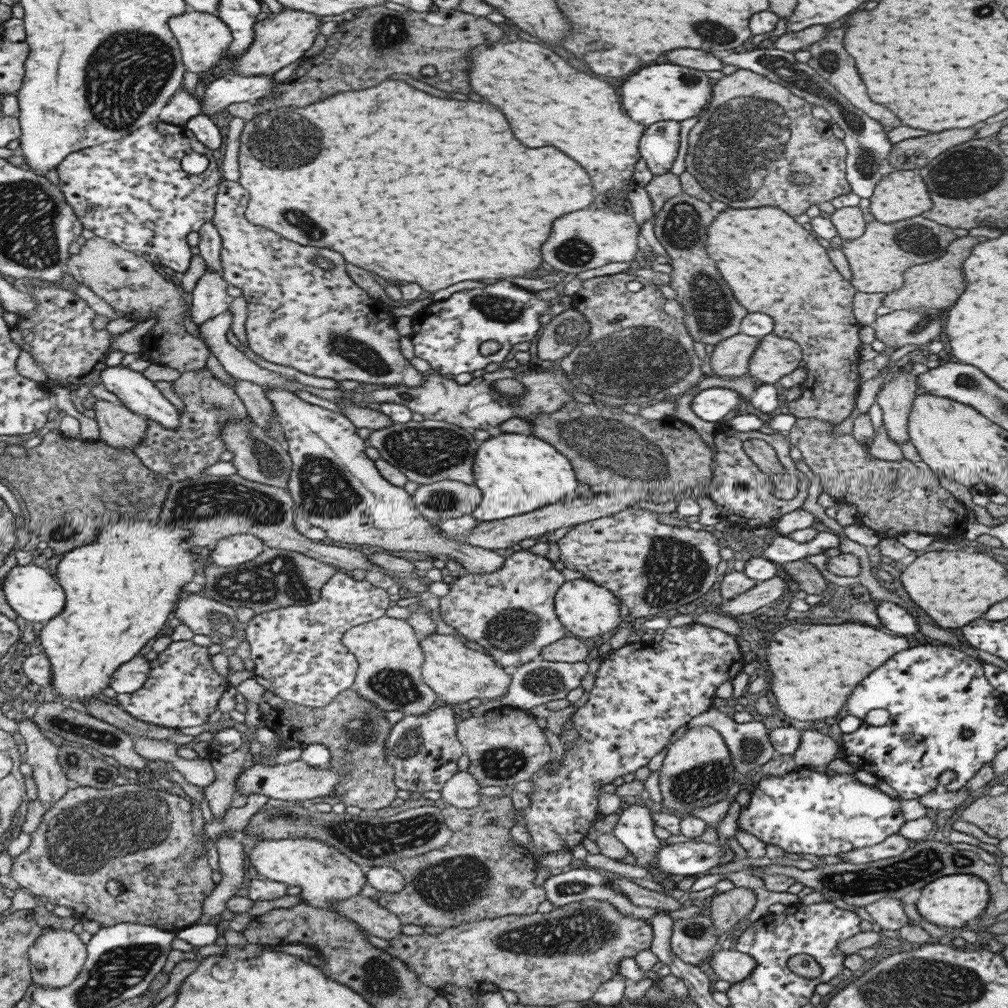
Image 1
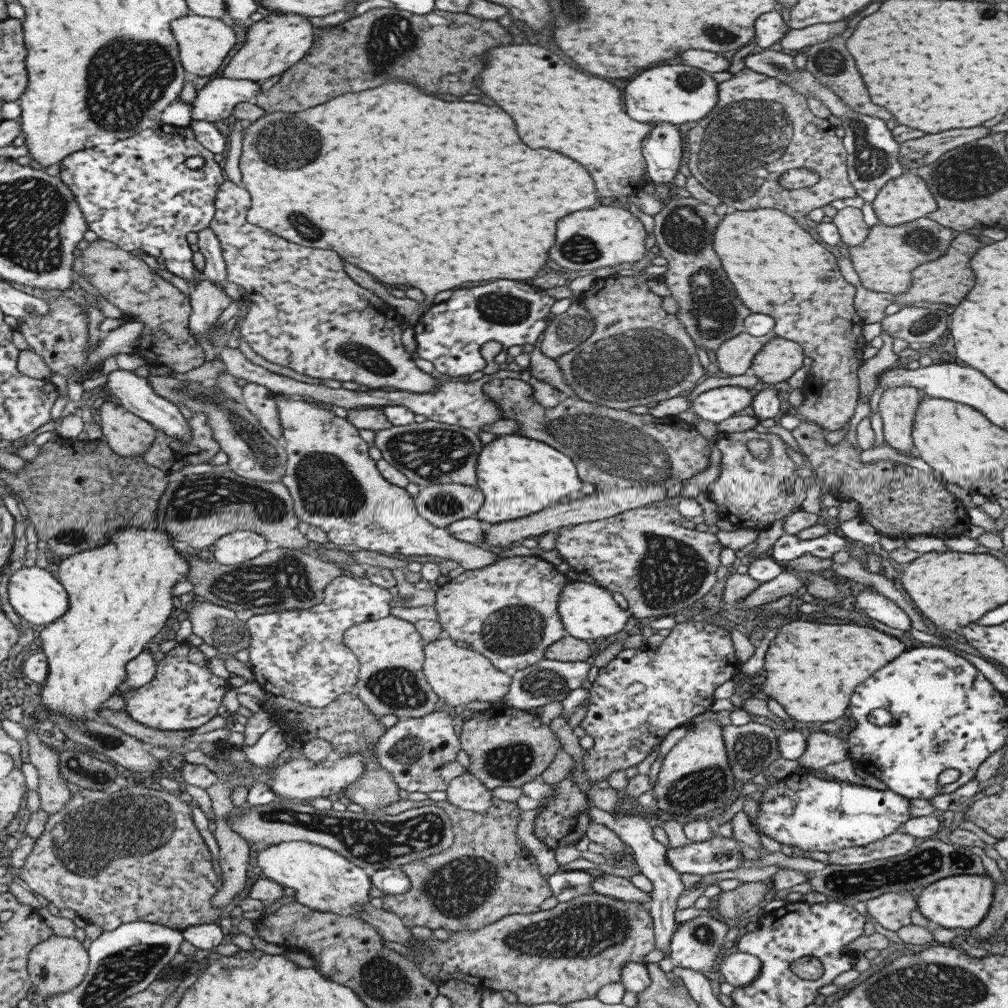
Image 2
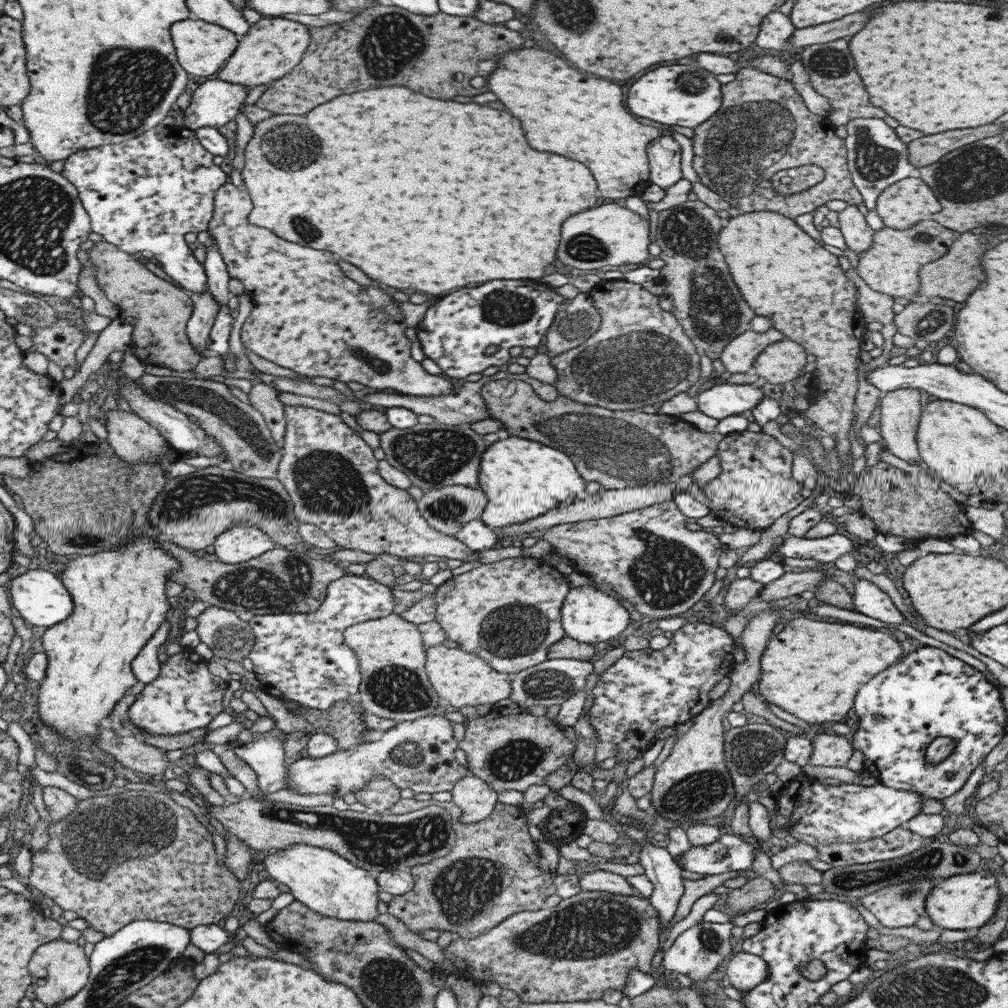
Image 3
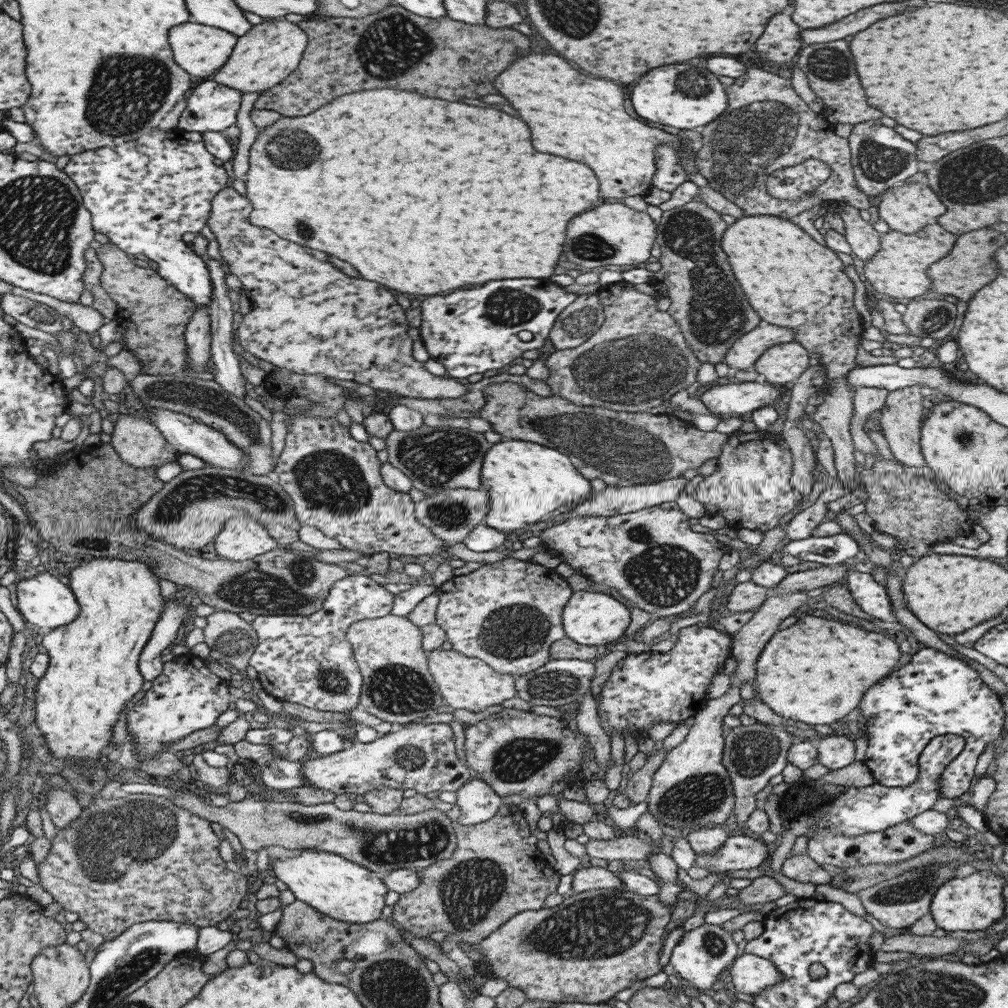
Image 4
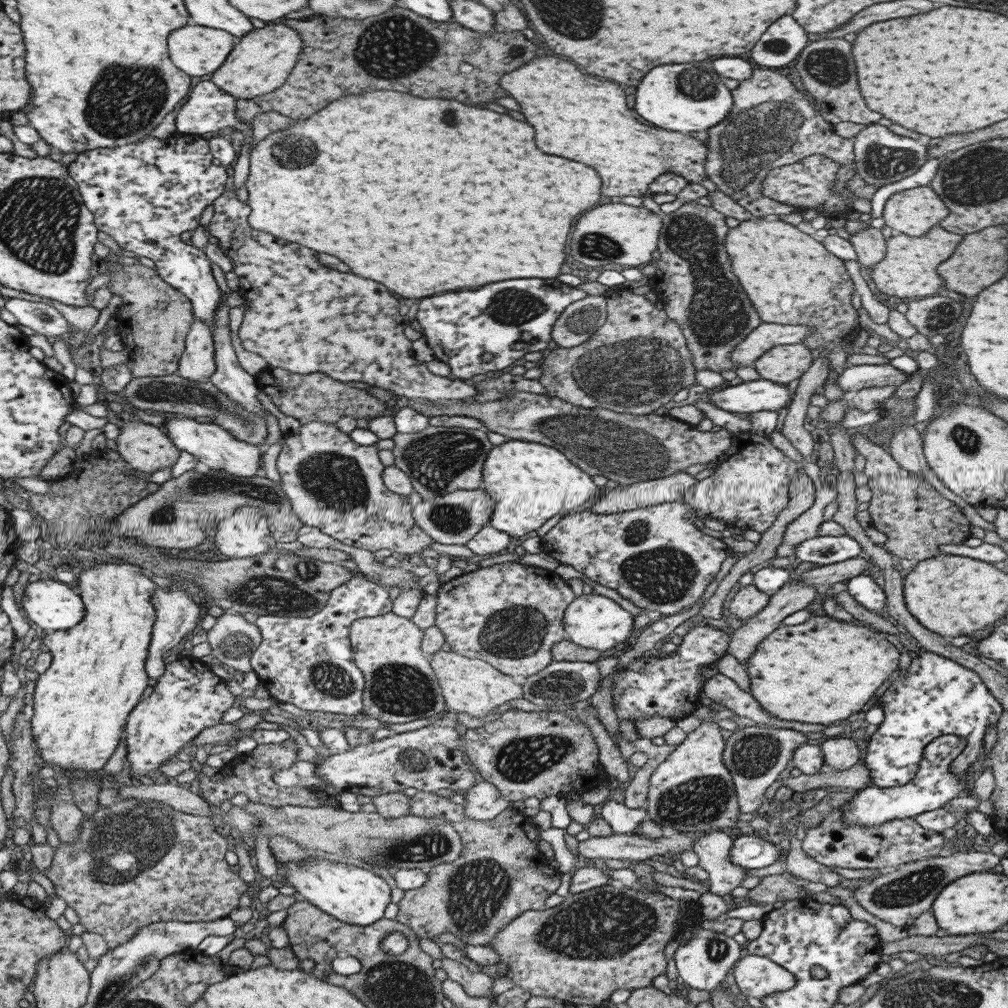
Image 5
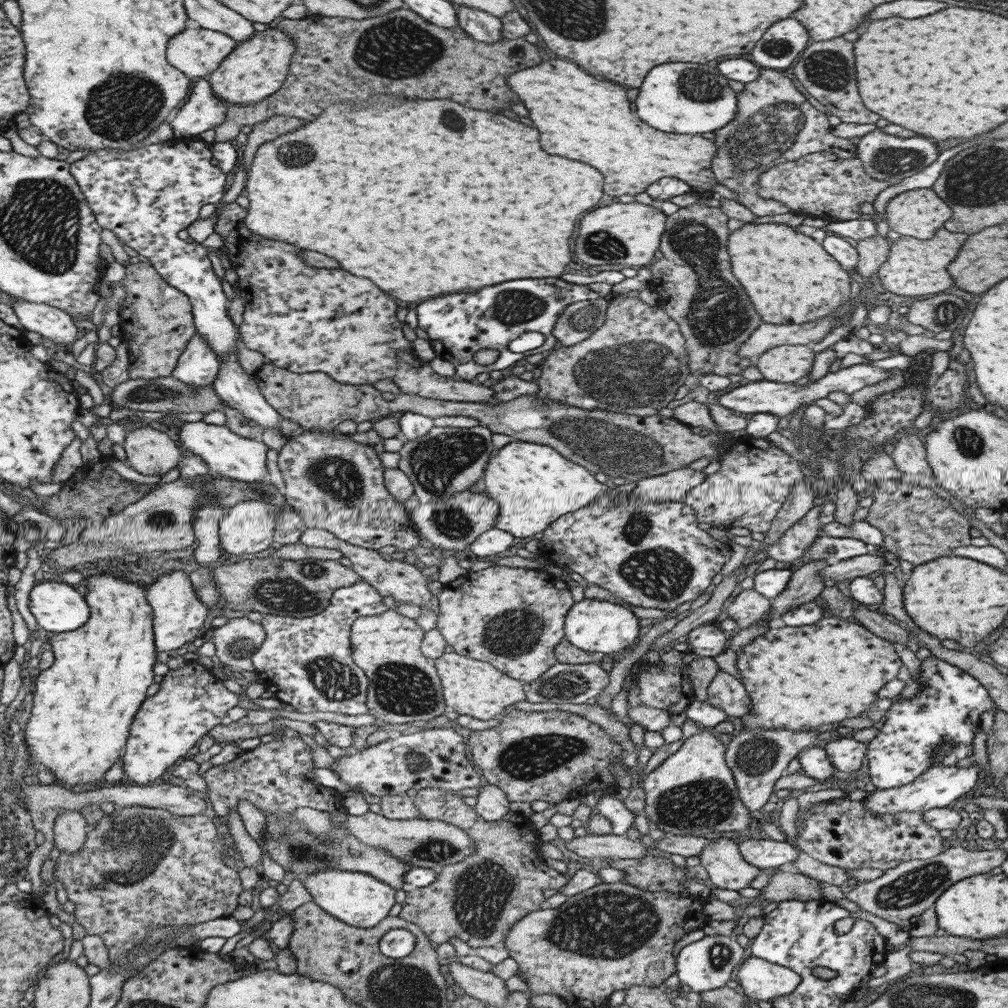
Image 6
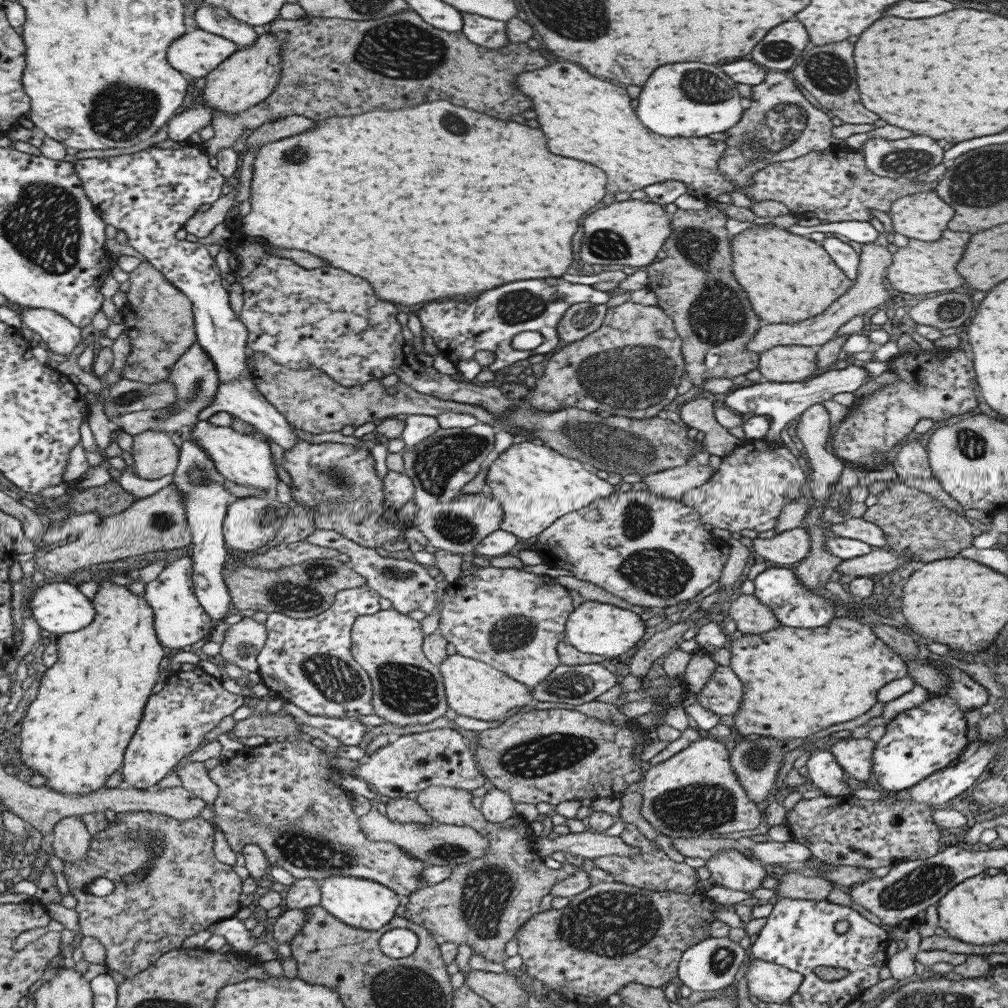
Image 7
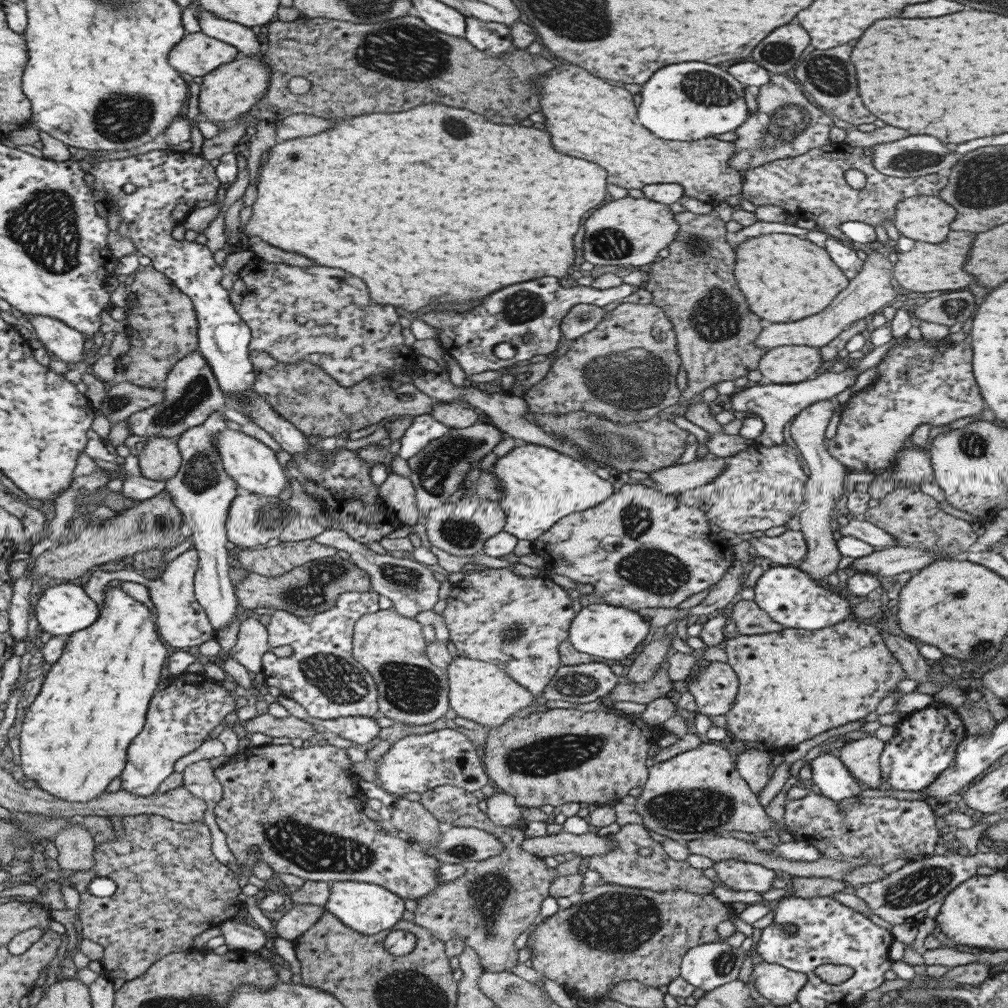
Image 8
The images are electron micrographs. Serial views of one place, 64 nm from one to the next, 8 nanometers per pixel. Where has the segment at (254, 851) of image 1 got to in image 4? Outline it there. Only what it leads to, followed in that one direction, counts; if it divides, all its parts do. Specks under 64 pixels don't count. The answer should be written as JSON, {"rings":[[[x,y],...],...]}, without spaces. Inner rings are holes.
{"rings":[[[301,850],[297,856],[270,862],[273,876],[281,881],[295,899],[329,918],[361,924],[380,918],[387,891],[381,875],[353,864],[343,857],[317,850]]]}

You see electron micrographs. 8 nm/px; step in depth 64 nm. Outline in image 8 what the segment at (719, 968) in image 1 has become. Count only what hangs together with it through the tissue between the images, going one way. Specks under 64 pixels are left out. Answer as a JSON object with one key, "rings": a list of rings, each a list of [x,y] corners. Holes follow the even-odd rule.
{"rings":[[[761,961],[751,972],[754,990],[775,1007],[796,1001],[797,991],[805,984],[803,973],[787,970],[782,966]]]}

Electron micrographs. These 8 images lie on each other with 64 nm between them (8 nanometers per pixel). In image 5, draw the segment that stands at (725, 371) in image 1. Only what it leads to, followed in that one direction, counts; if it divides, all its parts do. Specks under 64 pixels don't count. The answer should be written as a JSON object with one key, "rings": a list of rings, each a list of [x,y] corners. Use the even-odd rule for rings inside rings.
{"rings":[[[759,324],[731,350],[731,363],[739,367],[751,367],[752,363],[773,348],[773,346],[802,344],[803,338],[809,338],[813,329],[808,326]]]}

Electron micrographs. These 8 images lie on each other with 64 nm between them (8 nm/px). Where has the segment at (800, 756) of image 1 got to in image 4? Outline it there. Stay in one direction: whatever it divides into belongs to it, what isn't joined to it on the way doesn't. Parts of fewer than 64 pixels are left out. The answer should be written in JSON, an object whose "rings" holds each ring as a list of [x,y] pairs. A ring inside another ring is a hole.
{"rings":[[[844,735],[826,736],[815,743],[816,762],[830,771],[853,762],[853,741]]]}

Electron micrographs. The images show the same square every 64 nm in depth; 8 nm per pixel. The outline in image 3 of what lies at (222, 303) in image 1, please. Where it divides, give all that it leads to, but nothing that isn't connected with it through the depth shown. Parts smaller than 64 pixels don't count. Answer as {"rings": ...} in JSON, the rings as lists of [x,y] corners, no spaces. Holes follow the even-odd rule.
{"rings":[[[208,288],[200,293],[189,293],[192,311],[185,327],[185,336],[195,352],[201,354],[209,342],[209,334],[219,305]]]}

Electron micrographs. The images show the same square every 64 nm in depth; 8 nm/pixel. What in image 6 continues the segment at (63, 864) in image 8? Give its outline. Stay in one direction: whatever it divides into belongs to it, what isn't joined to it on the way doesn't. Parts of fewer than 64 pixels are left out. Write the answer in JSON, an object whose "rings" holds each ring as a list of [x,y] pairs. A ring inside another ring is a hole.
{"rings":[[[80,812],[57,815],[52,826],[53,848],[61,854],[75,854],[83,848],[87,838],[87,822]]]}

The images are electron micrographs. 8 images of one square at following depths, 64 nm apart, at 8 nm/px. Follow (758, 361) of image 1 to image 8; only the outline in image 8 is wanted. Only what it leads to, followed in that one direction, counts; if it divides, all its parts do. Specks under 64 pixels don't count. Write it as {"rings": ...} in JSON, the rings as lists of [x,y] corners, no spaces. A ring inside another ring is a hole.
{"rings":[[[787,345],[767,349],[759,358],[757,370],[764,382],[795,384],[812,379],[819,368],[822,368],[822,360],[817,349]]]}

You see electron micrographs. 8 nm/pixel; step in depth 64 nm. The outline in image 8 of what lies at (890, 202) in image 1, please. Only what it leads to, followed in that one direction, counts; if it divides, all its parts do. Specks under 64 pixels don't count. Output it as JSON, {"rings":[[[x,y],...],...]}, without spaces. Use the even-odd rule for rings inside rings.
{"rings":[[[910,196],[896,202],[892,221],[899,235],[914,241],[937,244],[950,231],[949,223],[955,218],[955,215],[955,209],[943,202],[938,196]]]}

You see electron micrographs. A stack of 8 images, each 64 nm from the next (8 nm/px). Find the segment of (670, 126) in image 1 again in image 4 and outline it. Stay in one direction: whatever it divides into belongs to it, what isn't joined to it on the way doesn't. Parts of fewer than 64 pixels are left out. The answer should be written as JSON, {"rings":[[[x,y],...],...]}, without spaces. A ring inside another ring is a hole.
{"rings":[[[657,145],[654,150],[654,161],[656,171],[651,177],[651,186],[670,193],[686,180],[686,172],[680,167],[678,154],[671,145]]]}

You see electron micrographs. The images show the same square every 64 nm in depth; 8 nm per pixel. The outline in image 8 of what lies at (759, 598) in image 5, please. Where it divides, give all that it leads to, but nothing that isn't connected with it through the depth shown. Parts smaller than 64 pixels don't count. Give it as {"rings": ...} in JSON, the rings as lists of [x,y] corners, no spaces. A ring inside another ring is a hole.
{"rings":[[[740,599],[734,604],[730,618],[736,626],[735,634],[765,634],[784,628],[782,624],[767,617],[752,600]]]}

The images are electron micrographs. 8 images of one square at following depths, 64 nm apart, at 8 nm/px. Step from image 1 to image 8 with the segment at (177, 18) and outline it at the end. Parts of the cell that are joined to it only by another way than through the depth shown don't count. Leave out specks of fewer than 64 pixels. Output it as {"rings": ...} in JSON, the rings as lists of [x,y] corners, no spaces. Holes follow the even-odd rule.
{"rings":[[[198,31],[183,35],[167,54],[167,62],[177,72],[192,77],[203,76],[233,60],[237,52],[229,43]]]}

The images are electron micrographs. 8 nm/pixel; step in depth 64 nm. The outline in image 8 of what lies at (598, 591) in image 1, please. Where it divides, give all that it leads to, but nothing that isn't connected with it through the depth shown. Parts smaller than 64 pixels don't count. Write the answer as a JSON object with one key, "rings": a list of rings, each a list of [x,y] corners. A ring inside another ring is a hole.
{"rings":[[[605,603],[589,604],[574,614],[565,640],[569,641],[575,650],[611,663],[635,652],[639,642],[647,636],[648,630],[649,622],[642,620],[642,616],[636,612]]]}

